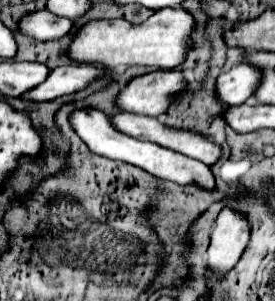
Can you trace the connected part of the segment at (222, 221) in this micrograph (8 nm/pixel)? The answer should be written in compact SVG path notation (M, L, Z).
M224 209L216 219L212 241L206 253L210 271L214 273L230 271L238 263L242 251L246 249L248 239L250 239L248 221L240 213Z

